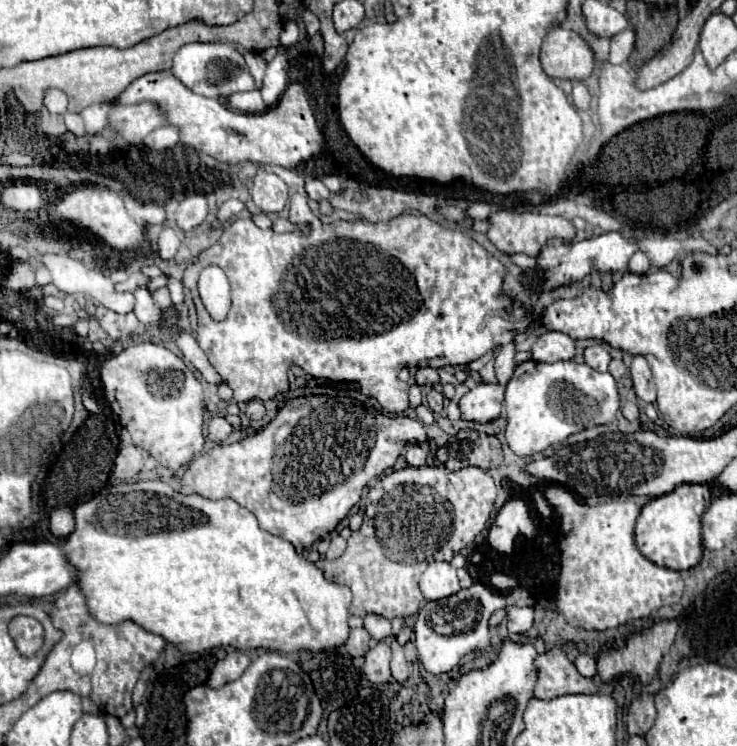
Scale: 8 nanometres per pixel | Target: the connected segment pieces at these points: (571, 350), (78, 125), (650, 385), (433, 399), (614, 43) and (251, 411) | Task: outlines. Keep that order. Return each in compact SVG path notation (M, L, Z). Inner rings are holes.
M558 331L542 333L536 339L536 343L532 345L534 361L540 361L540 363L554 363L554 361L572 359L574 353L576 353L574 341Z
M64 113L64 123L66 123L70 133L84 135L84 123L82 123L80 115L76 115L76 113Z
M632 355L630 373L632 373L634 391L636 391L638 399L642 399L644 403L654 403L656 401L656 385L654 385L648 361L642 355Z
M428 389L426 399L428 399L428 407L430 407L434 413L440 413L440 411L442 411L442 393L440 393L440 391Z
M624 29L610 39L610 59L608 61L612 65L622 65L624 61L628 61L628 55L632 49L634 49L634 31Z
M250 401L246 405L246 417L250 421L260 421L264 415L266 415L266 409L264 409L264 403L262 401Z

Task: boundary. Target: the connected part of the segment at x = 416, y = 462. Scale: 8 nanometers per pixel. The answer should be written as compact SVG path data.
M406 445L406 455L404 457L406 457L408 465L412 465L412 467L426 465L426 453L420 445Z

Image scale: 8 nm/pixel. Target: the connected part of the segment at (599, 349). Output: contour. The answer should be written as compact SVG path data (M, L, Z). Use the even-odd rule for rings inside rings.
M592 345L592 347L586 347L586 351L584 351L584 359L586 359L586 363L588 363L592 369L598 369L598 371L608 371L610 353L608 353L602 345Z

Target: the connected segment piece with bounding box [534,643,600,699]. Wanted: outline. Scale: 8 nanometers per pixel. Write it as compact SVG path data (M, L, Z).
M554 643L552 649L538 657L538 685L534 697L550 699L566 693L598 693L598 689L600 681L582 677L560 643Z

